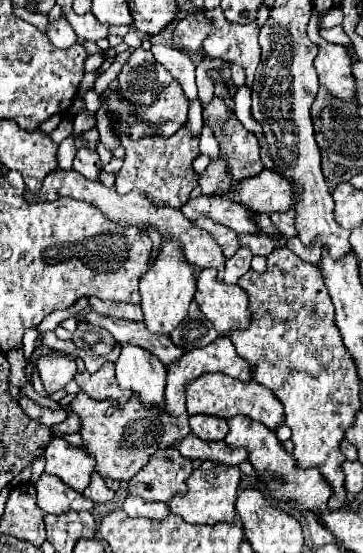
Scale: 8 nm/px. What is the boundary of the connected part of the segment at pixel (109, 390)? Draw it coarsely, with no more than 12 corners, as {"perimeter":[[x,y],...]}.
{"perimeter":[[115,366],[77,374],[79,388],[93,400],[125,404],[131,392],[115,384]]}

